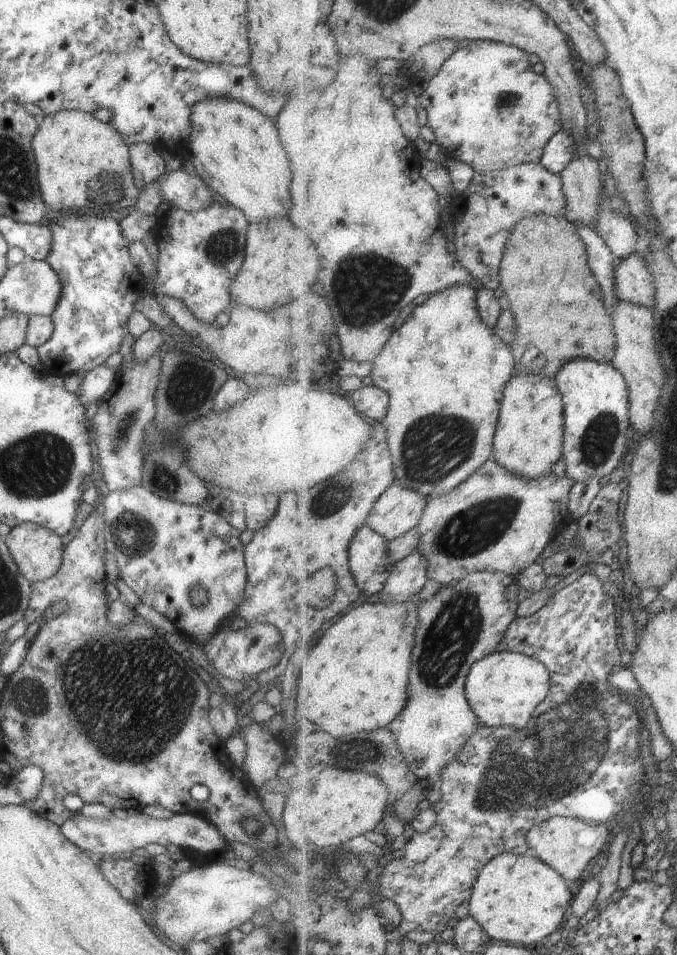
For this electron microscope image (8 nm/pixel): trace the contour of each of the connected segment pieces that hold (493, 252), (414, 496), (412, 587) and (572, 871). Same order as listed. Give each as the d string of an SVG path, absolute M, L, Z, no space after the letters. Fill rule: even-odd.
M525 163L497 172L475 173L467 190L454 194L450 205L455 220L453 254L485 289L495 292L501 288L500 268L509 237L517 223L539 213L565 217L567 206L562 173L551 172L541 163Z
M395 481L376 502L368 525L390 542L417 527L426 506L420 492Z
M419 550L412 552L407 558L397 561L389 575L385 588L380 593L379 602L381 603L404 603L411 600L417 592L423 590L423 586L429 582L427 557Z
M556 816L529 831L528 845L532 854L560 872L565 879L579 880L585 868L591 864L591 860L603 853L607 838L609 830L603 825L595 825L573 817Z

